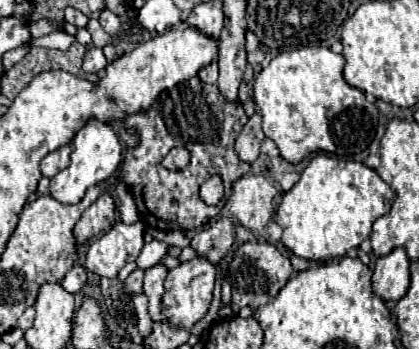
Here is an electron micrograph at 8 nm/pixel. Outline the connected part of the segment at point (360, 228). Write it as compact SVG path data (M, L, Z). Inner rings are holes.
M319 153L301 173L301 181L283 195L277 209L277 223L283 229L281 243L293 255L309 261L343 257L371 235L373 221L391 209L391 201L391 187L373 169L355 160Z

